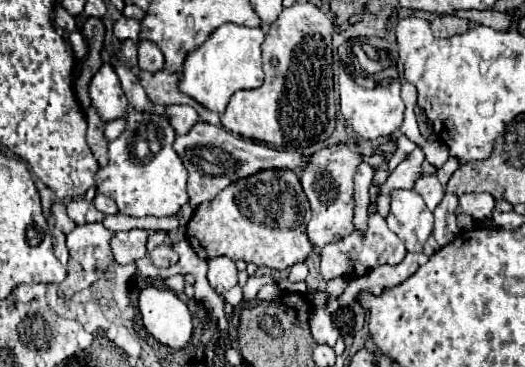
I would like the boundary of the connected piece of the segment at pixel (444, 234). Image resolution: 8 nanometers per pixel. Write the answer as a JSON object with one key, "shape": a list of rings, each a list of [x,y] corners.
{"shape":[[[446,193],[442,203],[434,209],[434,237],[440,247],[454,241],[454,237],[460,231],[456,227],[456,213],[454,213],[456,207],[458,207],[458,197],[452,193]]]}

